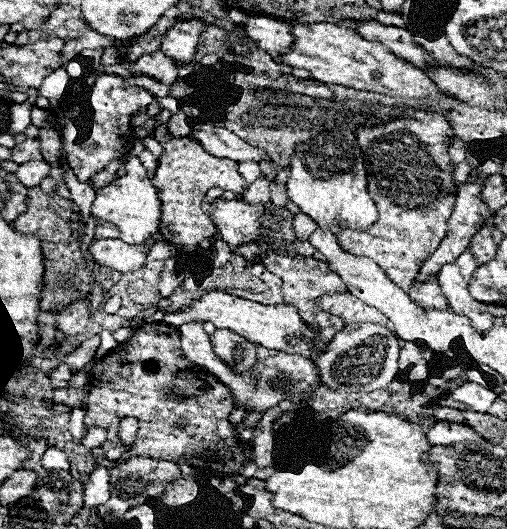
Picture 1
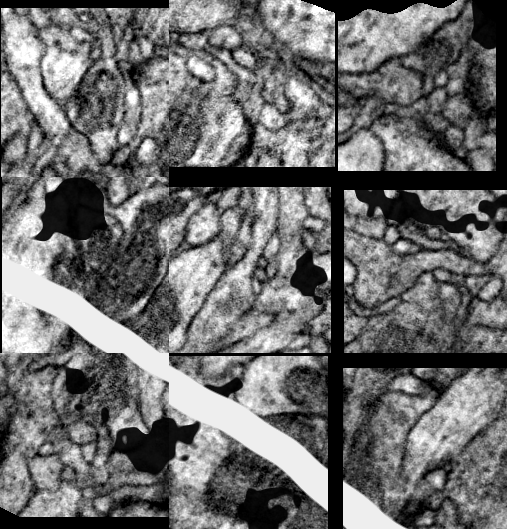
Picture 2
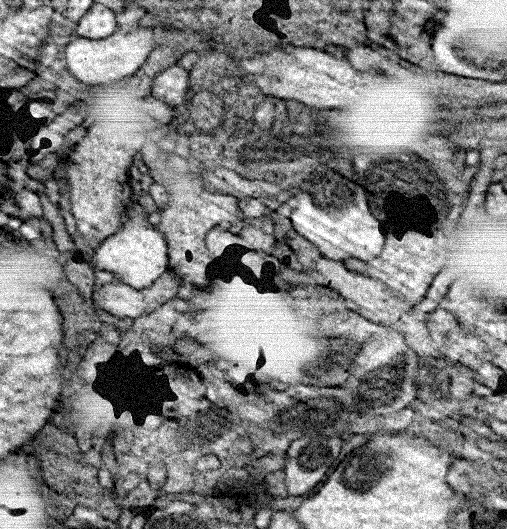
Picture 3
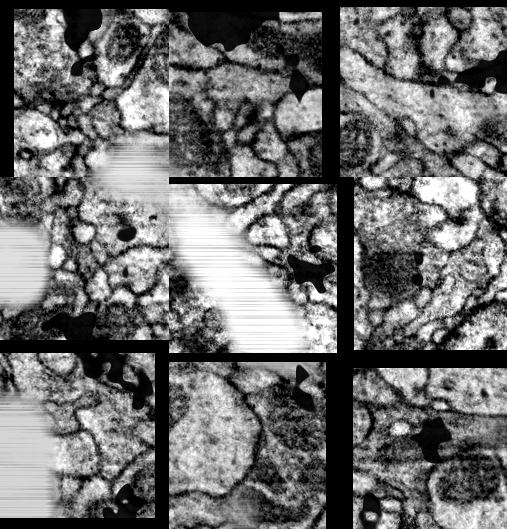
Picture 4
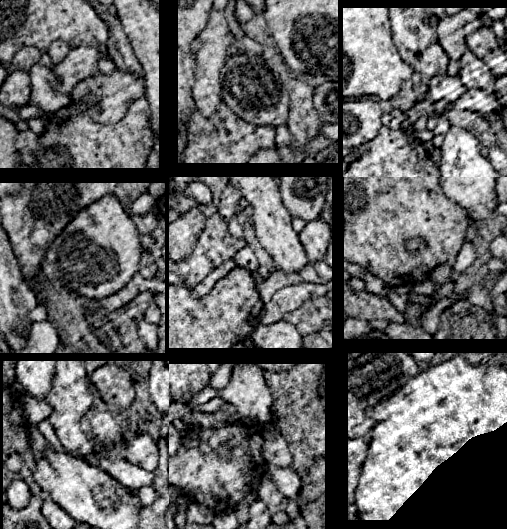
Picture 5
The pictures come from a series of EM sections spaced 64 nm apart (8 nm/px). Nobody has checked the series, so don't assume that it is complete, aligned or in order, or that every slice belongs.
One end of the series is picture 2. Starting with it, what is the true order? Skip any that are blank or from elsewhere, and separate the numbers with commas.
2, 3, 1, 4, 5

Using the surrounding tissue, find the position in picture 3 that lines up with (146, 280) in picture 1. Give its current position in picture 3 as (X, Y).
(159, 324)

